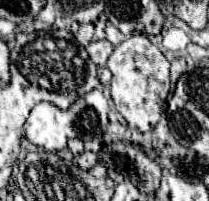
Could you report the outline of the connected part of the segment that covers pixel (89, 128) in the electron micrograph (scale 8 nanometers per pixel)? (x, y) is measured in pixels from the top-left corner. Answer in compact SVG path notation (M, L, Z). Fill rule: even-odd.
M91 90L91 92L83 94L69 110L59 110L57 106L49 104L49 102L39 102L31 110L31 114L25 122L25 136L35 146L45 148L45 152L59 152L63 148L67 148L69 138L81 138L81 140L101 138L103 132L107 130L107 124L109 124L105 104L109 104L109 102L101 90Z

